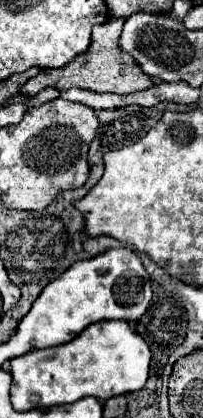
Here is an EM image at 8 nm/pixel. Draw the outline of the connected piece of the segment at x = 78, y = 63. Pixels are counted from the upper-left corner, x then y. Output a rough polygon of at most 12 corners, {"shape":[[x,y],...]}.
{"shape":[[123,19],[95,25],[91,45],[21,87],[127,95],[153,81],[117,47]]}

